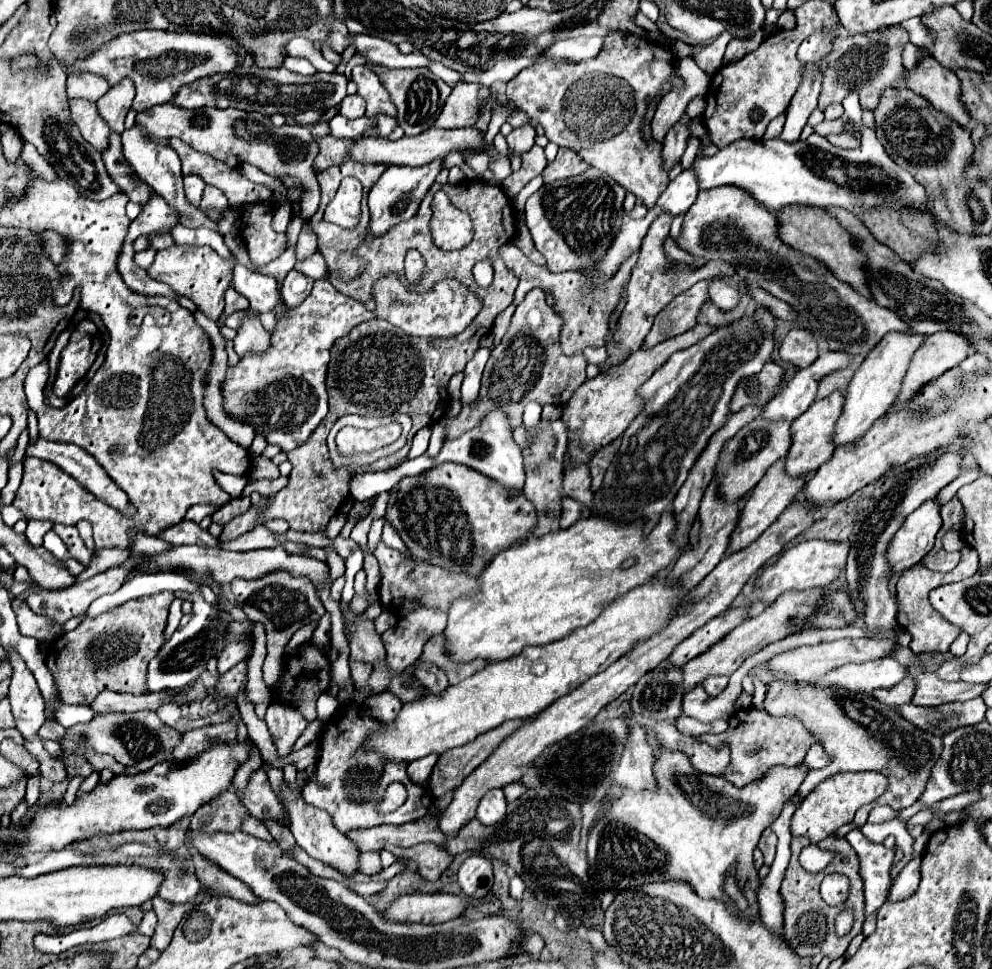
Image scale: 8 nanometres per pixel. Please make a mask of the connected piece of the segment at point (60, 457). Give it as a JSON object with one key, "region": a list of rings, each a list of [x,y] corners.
{"region":[[[38,439],[36,445],[28,445],[26,455],[30,457],[40,457],[46,461],[56,463],[62,471],[66,471],[68,475],[72,475],[82,487],[86,487],[90,493],[94,493],[98,499],[102,499],[104,503],[112,505],[116,511],[120,511],[122,515],[132,515],[132,505],[128,503],[128,497],[124,495],[124,491],[120,487],[116,487],[116,483],[112,479],[108,479],[108,473],[96,463],[96,459],[92,455],[88,455],[84,449],[76,447],[76,445],[68,445],[68,443],[52,443],[46,439]]]}

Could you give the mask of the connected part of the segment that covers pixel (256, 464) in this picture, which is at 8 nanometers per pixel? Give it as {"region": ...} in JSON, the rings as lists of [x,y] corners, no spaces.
{"region":[[[256,457],[256,459],[252,461],[250,475],[252,475],[254,479],[264,479],[264,477],[274,479],[274,477],[280,475],[280,471],[278,471],[278,467],[276,467],[270,459],[266,459],[266,457]]]}

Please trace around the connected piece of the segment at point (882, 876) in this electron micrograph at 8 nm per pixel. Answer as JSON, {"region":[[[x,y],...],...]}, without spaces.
{"region":[[[858,829],[846,835],[860,861],[860,877],[864,881],[864,925],[862,935],[868,937],[876,929],[876,913],[888,897],[890,887],[890,865],[894,861],[894,849],[879,847],[868,840]]]}

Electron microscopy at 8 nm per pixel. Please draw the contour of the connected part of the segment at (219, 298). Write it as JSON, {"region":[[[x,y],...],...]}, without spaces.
{"region":[[[172,245],[156,253],[148,275],[156,281],[168,283],[176,293],[192,299],[196,307],[206,313],[212,321],[216,321],[224,309],[224,291],[232,281],[232,263],[224,261],[212,247],[208,245]]]}

